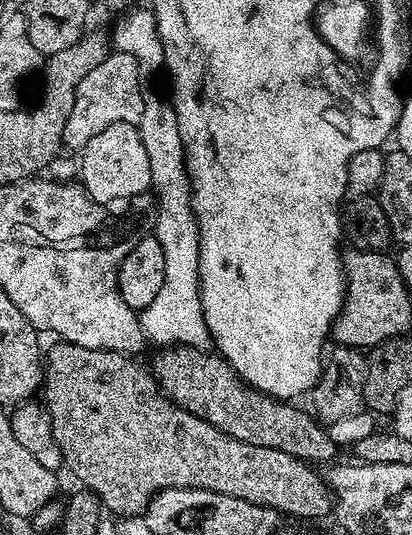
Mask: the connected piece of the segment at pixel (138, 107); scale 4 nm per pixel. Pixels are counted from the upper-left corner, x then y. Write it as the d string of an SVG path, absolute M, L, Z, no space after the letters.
M117 50L111 51L104 62L100 62L100 66L88 70L74 95L72 114L68 114L68 126L64 126L65 147L81 150L88 142L92 142L92 138L96 138L96 134L100 134L100 130L108 130L108 126L116 122L138 125L146 105L144 96L138 93L138 76L138 60L132 58L132 54Z

